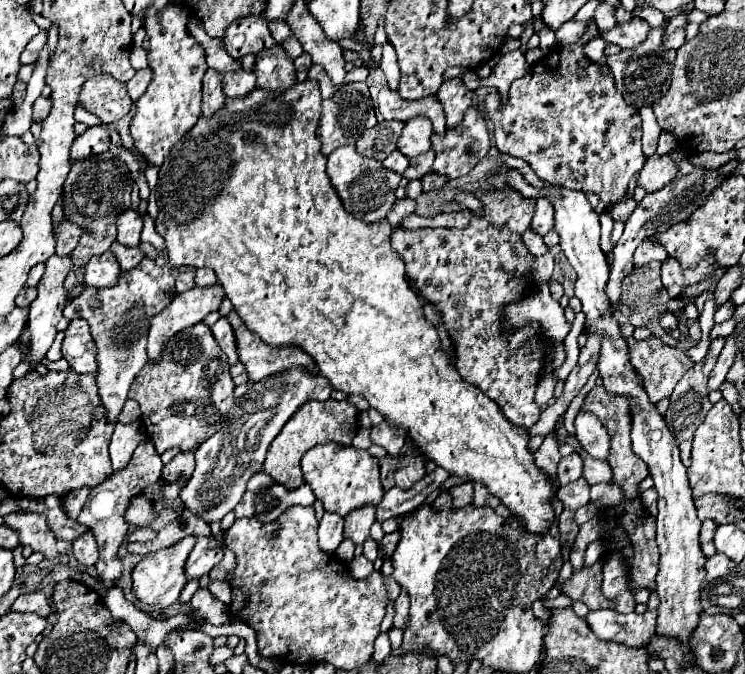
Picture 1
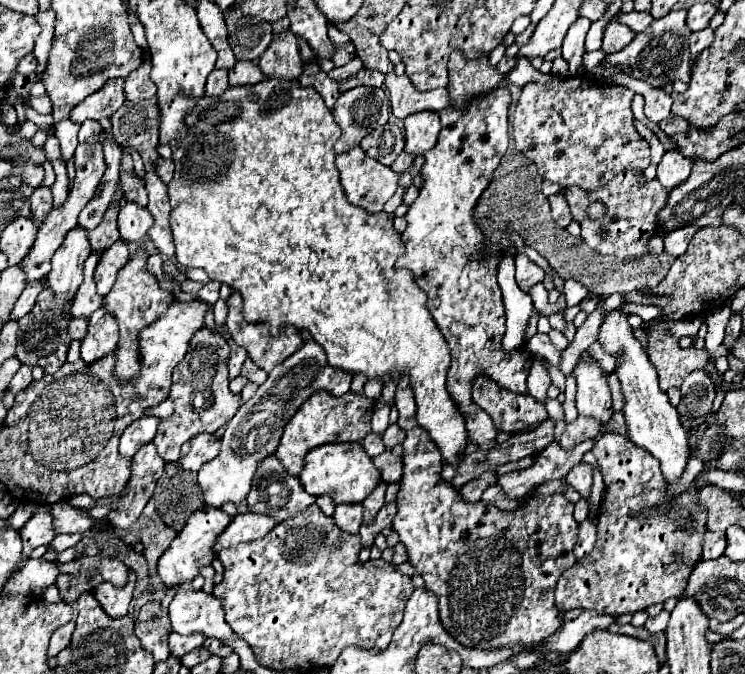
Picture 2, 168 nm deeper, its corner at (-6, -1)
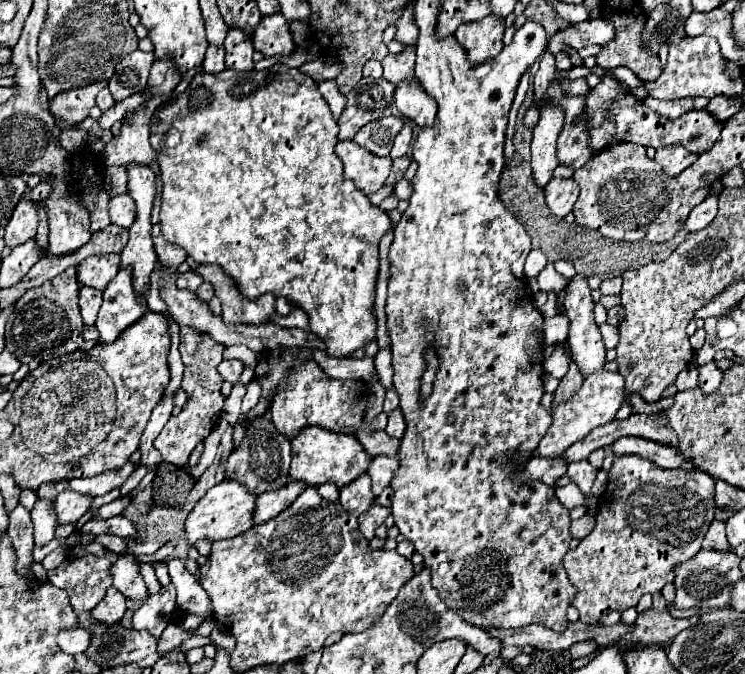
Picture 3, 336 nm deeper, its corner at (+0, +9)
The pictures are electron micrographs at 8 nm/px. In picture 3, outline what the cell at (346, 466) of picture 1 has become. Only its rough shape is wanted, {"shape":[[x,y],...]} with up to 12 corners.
{"shape":[[306,426],[292,438],[290,478],[338,488],[372,456],[354,436]]}

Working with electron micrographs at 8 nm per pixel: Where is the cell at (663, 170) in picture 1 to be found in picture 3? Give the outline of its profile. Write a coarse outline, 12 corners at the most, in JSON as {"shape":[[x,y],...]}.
{"shape":[[680,144],[662,146],[654,158],[666,174],[678,176],[698,160]]}

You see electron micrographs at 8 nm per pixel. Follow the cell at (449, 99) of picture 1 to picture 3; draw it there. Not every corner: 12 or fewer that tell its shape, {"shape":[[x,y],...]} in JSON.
{"shape":[[504,18],[458,26],[456,38],[472,64],[502,50]]}

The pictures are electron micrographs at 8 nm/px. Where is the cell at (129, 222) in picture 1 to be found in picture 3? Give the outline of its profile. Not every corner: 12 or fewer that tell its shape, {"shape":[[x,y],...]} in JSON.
{"shape":[[130,194],[110,198],[110,218],[116,226],[130,228],[136,204]]}

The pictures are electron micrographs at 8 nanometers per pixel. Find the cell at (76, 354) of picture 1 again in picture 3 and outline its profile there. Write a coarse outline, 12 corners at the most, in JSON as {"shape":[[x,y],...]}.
{"shape":[[120,268],[104,290],[96,320],[100,342],[114,342],[148,312]]}

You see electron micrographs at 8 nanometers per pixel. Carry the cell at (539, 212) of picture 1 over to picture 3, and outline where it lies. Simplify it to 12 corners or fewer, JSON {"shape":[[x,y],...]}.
{"shape":[[552,178],[544,188],[546,206],[558,218],[572,210],[580,186]]}

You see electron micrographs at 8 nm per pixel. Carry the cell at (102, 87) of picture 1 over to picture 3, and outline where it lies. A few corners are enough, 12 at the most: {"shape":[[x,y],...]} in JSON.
{"shape":[[106,82],[56,94],[48,110],[68,126],[88,118]]}

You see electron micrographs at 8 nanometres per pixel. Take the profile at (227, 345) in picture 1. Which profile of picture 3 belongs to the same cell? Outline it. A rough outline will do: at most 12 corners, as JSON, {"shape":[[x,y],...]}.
{"shape":[[222,360],[218,366],[226,382],[238,384],[244,364]]}

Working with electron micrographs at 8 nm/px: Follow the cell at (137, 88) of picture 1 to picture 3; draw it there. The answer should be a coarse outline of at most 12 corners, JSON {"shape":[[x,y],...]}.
{"shape":[[136,50],[118,62],[108,82],[114,100],[148,82],[152,52]]}

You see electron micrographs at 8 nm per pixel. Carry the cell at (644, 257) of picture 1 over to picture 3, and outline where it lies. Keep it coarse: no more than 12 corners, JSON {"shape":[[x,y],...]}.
{"shape":[[718,194],[692,210],[684,228],[698,232],[718,214]]}

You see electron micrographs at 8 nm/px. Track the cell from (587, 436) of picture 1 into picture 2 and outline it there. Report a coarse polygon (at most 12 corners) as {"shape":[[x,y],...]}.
{"shape":[[588,352],[576,364],[578,414],[604,428],[614,414],[606,372]]}

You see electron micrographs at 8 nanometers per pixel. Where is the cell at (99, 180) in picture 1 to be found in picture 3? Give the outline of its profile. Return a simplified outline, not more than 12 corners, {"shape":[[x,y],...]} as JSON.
{"shape":[[82,286],[80,310],[86,326],[96,324],[102,292]]}

